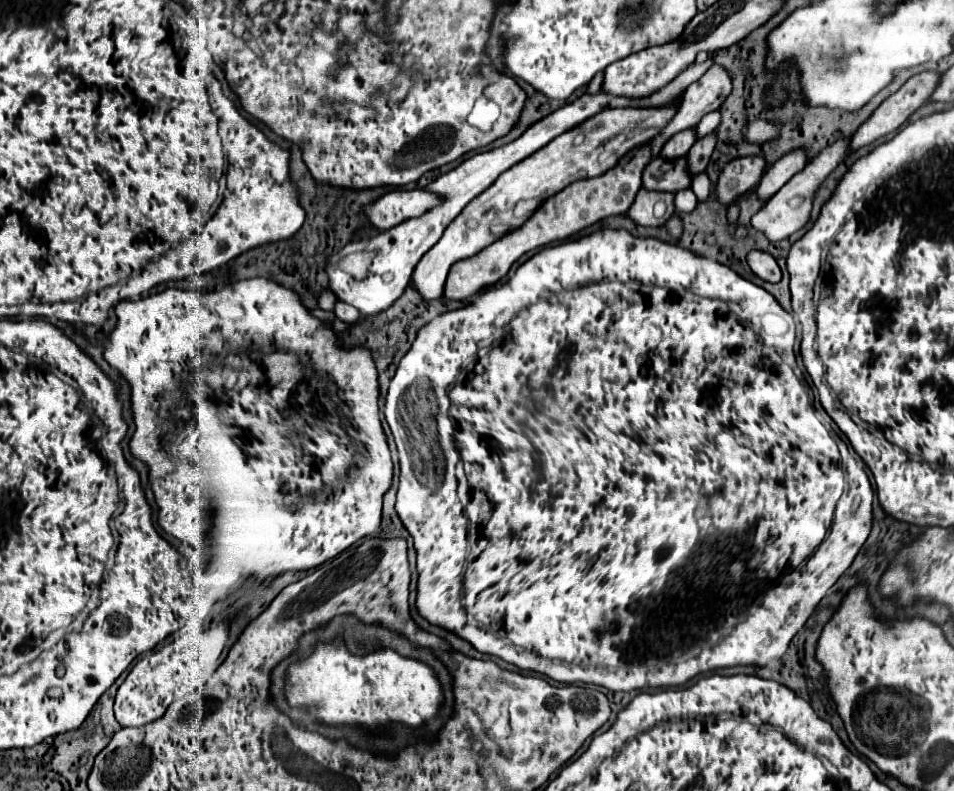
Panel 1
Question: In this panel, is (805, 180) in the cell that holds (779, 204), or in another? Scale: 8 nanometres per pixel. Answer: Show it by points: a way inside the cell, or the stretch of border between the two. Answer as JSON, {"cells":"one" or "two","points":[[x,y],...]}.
{"cells":"one","points":[[791,191]]}

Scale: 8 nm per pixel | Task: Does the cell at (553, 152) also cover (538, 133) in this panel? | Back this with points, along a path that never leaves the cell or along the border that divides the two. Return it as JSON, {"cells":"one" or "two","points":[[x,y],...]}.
{"cells":"two","points":[[524,160],[532,155],[532,153],[538,152],[538,149],[547,145],[556,137],[563,135],[566,131],[570,131],[570,129]]}

